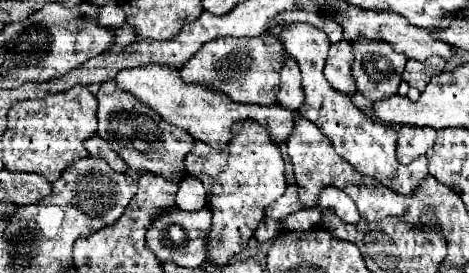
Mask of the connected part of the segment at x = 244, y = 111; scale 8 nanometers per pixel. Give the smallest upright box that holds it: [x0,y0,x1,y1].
[116,64,296,150]

